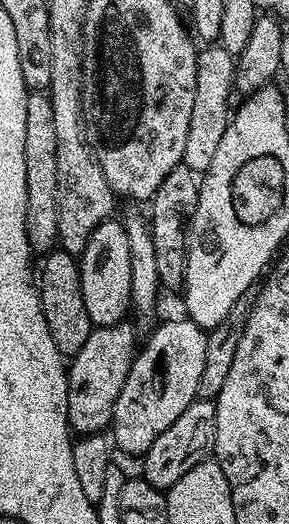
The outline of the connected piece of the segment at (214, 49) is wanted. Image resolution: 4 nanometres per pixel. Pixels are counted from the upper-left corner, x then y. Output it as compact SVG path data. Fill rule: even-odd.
M209 44L197 52L197 71L195 72L195 102L191 104L191 122L187 127L187 144L183 147L182 163L192 170L204 172L211 168L219 140L223 140L229 125L229 97L234 97L233 71L234 55L219 44Z

